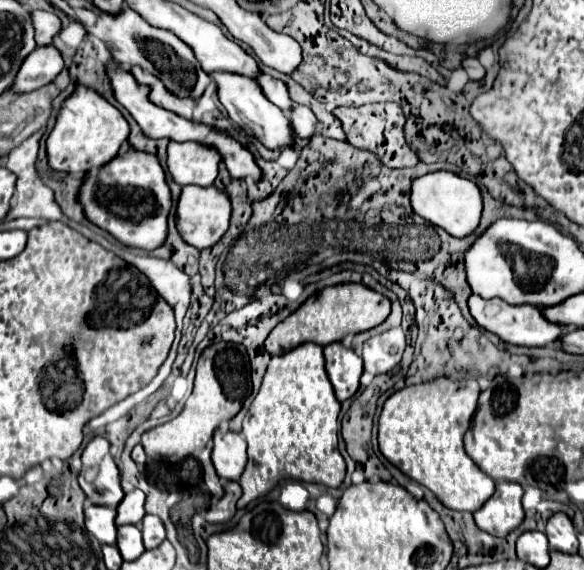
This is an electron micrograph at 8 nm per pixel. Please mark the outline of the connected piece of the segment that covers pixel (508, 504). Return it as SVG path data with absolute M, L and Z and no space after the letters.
M509 481L499 483L495 487L495 493L485 501L485 505L473 513L477 527L489 535L507 537L515 527L521 525L525 517L521 497L521 485Z

